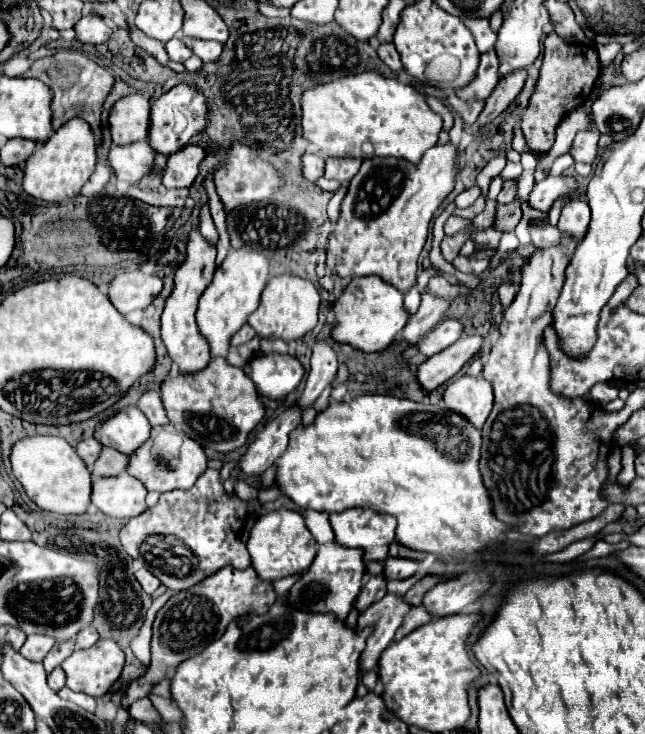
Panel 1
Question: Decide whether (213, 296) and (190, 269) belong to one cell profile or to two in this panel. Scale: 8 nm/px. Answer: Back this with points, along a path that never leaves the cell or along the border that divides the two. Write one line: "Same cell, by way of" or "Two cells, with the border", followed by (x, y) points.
Two cells, with the border (212, 357), (208, 351), (208, 344), (204, 341), (203, 336), (199, 334), (196, 313), (201, 294), (213, 281), (218, 267)

